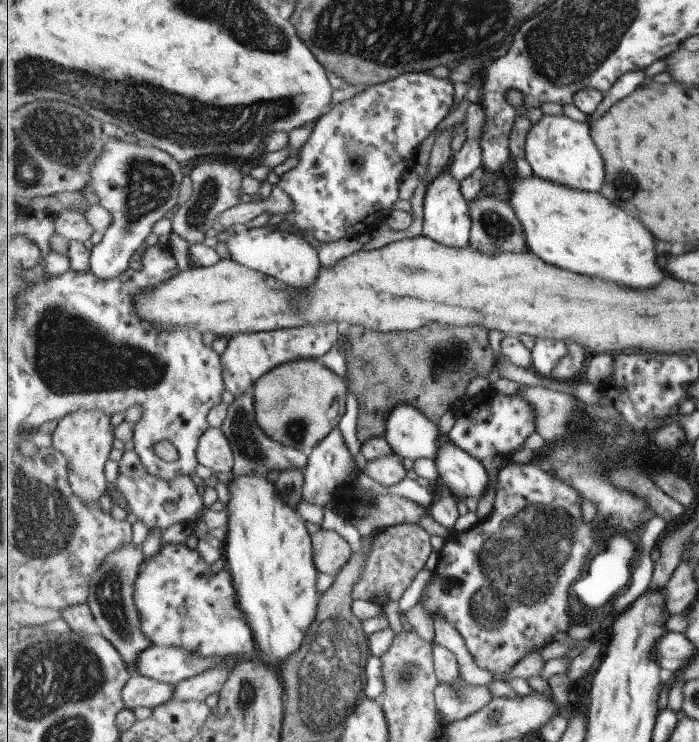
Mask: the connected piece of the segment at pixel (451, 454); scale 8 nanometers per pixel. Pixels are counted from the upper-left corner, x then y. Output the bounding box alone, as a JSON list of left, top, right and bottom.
[436,432,489,498]

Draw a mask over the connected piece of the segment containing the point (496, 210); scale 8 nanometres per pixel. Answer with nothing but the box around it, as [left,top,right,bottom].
[470,195,527,254]

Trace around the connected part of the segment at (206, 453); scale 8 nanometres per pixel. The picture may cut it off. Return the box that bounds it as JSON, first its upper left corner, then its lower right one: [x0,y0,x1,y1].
[196,427,236,474]

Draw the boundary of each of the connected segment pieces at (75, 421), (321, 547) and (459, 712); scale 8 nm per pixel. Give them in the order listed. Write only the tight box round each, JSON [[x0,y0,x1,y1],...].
[[54,409,116,503],[312,530,354,576],[436,677,492,724]]

